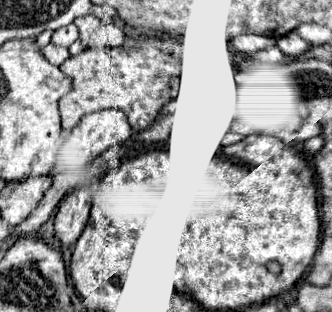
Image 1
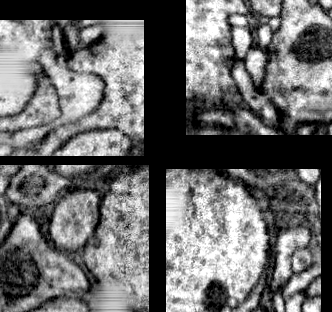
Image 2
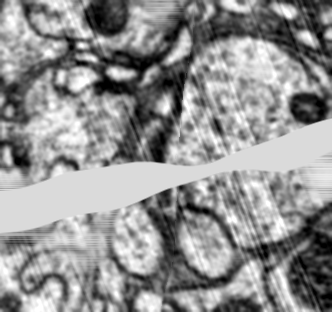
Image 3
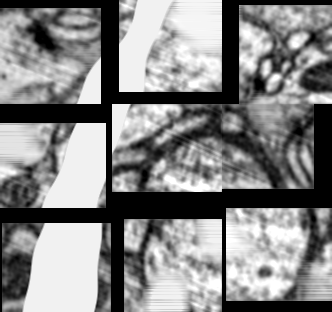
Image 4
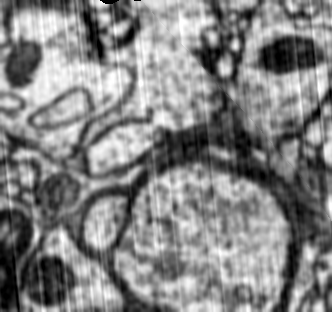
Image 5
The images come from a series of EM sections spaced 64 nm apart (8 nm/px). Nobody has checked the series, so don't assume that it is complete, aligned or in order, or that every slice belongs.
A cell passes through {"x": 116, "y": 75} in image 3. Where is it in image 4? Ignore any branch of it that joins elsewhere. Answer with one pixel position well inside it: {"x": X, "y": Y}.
{"x": 273, "y": 83}

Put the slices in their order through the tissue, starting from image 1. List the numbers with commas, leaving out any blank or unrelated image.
1, 4, 5, 2, 3

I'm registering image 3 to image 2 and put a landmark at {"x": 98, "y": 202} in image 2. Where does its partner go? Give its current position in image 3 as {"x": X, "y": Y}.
{"x": 192, "y": 209}

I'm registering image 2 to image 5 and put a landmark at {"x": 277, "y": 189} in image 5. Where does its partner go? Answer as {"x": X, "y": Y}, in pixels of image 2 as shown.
{"x": 255, "y": 188}

